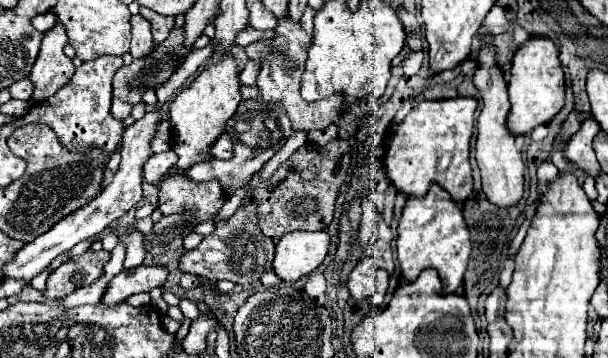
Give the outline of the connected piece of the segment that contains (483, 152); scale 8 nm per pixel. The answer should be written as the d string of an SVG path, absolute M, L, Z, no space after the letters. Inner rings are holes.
M488 35L482 37L482 53L480 53L480 67L476 69L472 83L482 93L482 111L478 117L478 141L476 141L476 161L482 175L482 191L490 203L496 207L512 207L522 199L524 187L524 163L522 155L516 149L514 135L506 127L506 117L510 111L508 91L504 73L498 69L494 61L492 39Z

